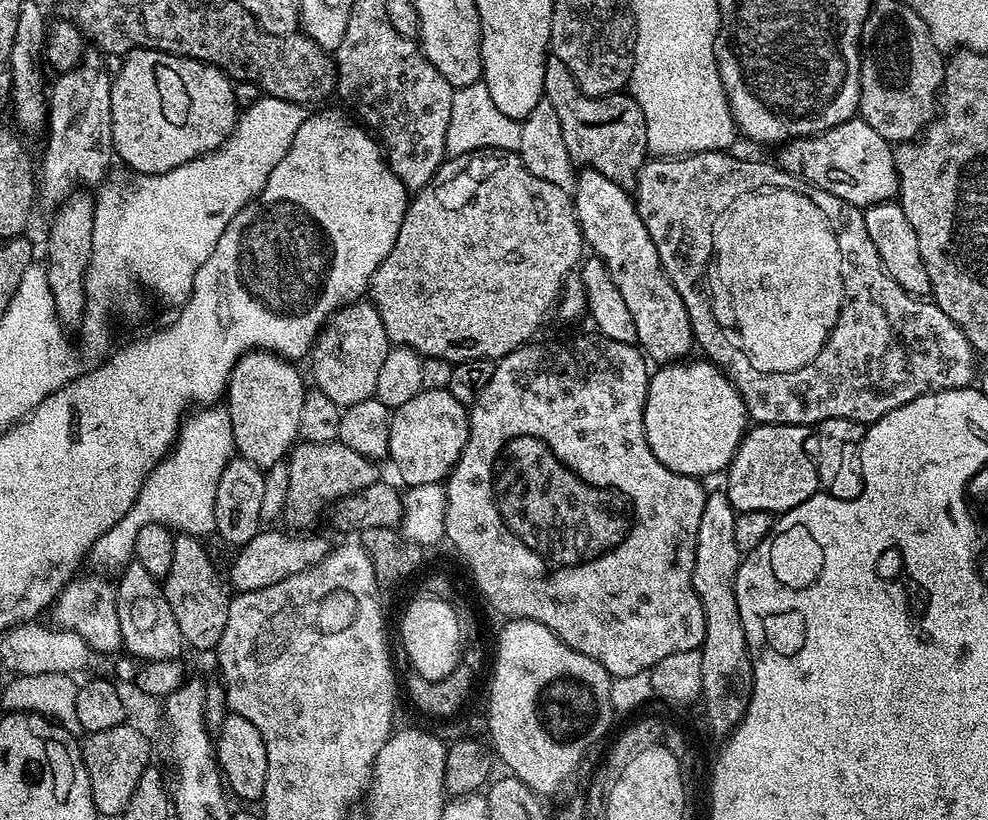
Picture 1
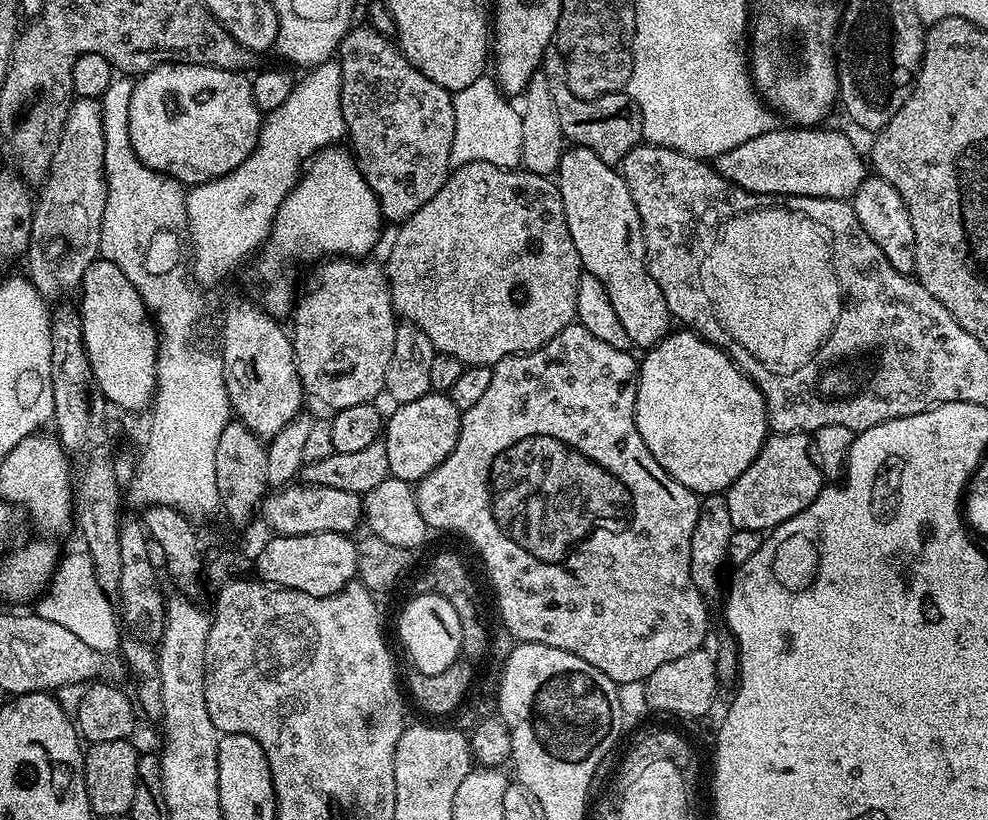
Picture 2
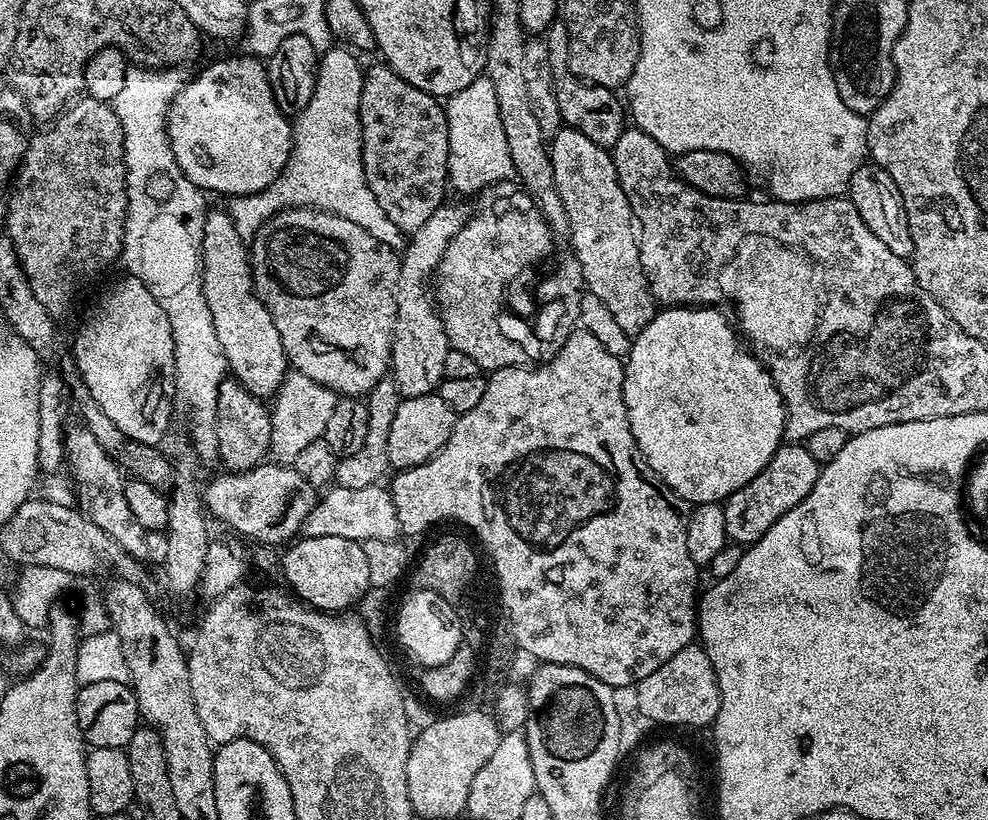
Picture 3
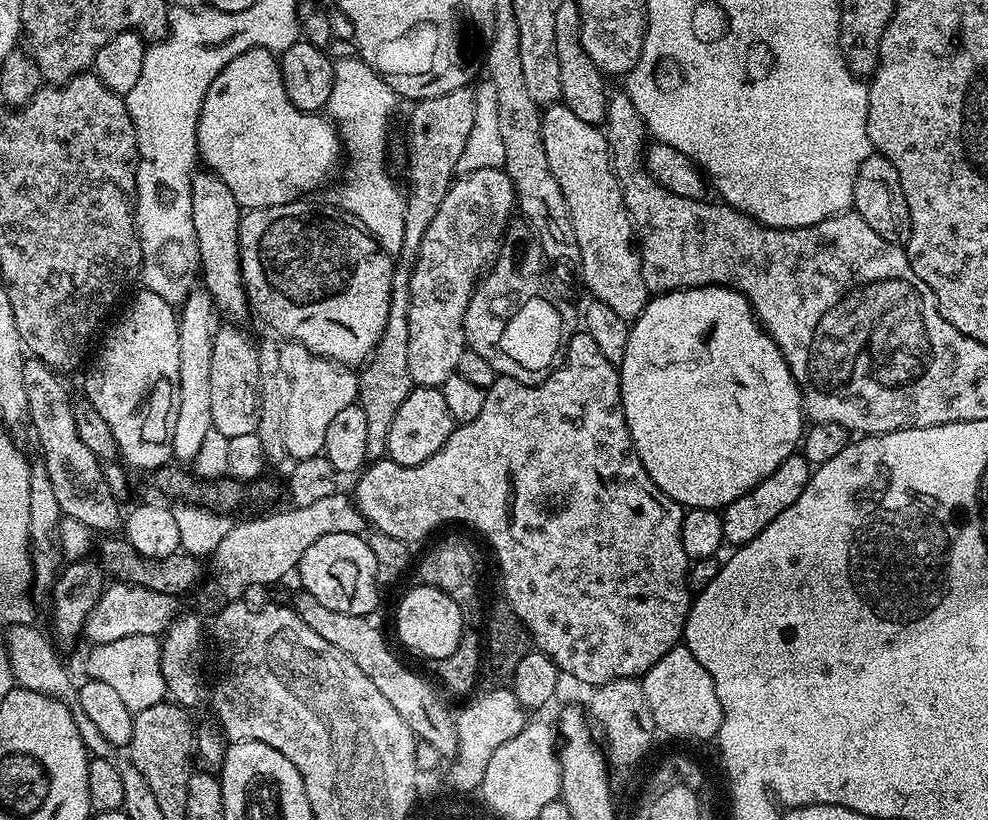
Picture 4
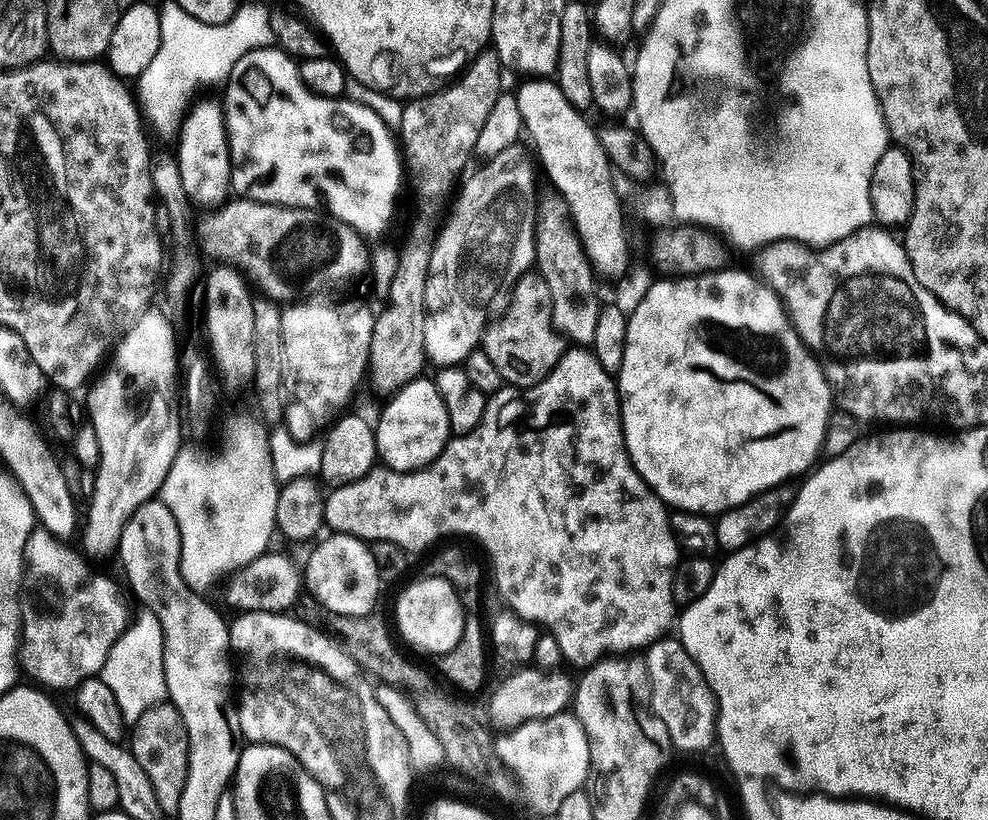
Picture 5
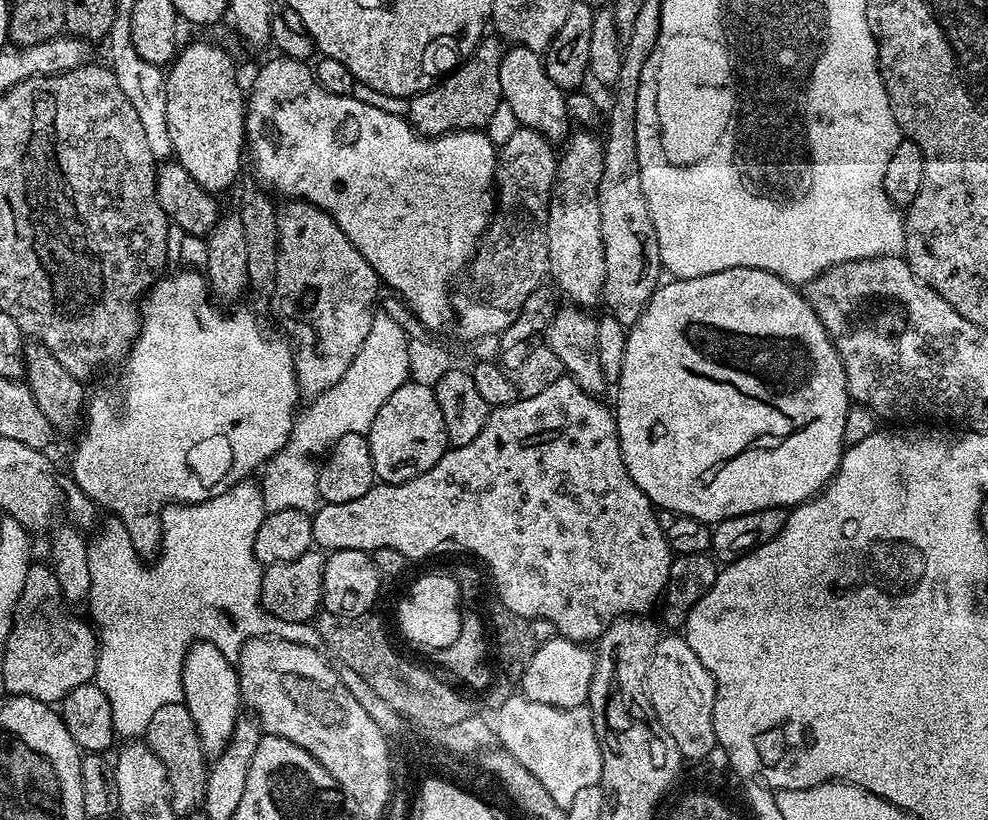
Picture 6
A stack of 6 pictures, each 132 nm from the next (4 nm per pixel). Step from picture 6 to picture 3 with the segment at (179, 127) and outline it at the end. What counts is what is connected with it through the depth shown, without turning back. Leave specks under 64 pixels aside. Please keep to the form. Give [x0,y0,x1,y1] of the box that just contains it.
[204,207,290,398]

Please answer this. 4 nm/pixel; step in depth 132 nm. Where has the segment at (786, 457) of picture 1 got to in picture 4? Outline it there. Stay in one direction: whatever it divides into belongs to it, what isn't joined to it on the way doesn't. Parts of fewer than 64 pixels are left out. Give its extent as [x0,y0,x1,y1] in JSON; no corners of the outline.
[722,454,813,546]

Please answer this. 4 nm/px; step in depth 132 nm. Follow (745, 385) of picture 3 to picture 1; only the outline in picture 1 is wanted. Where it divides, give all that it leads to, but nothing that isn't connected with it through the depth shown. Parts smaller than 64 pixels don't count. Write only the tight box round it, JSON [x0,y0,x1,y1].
[644,359,750,478]

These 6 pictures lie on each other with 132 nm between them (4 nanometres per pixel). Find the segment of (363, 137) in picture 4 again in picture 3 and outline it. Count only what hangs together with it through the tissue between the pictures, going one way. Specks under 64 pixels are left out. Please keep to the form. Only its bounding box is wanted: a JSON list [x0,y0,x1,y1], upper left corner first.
[227,46,406,250]

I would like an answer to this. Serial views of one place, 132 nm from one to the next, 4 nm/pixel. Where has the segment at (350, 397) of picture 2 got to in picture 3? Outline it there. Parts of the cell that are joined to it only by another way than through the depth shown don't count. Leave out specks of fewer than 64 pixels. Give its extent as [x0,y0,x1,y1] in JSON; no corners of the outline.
[250,208,400,398]

